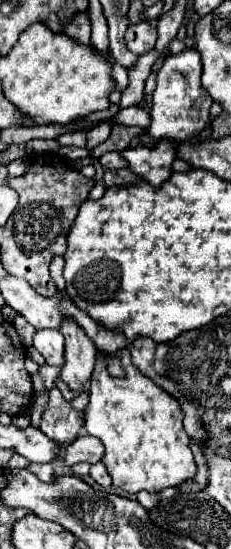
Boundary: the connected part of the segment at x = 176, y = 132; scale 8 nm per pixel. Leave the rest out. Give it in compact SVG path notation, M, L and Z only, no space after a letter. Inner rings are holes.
M185 49L183 53L169 55L163 67L157 73L157 87L153 91L153 107L151 107L151 137L167 137L175 141L185 141L189 137L205 131L209 119L213 99L201 83L201 55L195 49Z

